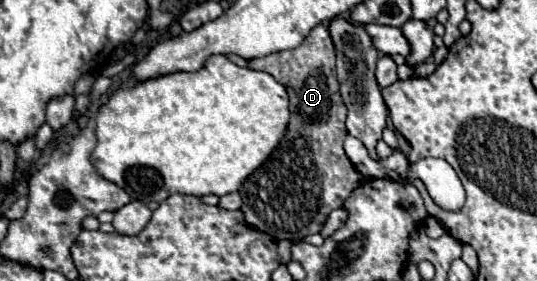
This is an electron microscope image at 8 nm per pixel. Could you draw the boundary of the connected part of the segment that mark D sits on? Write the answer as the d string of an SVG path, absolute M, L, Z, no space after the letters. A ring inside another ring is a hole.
M318 24L302 42L302 46L286 52L268 54L264 58L248 60L248 68L252 70L264 70L272 74L280 84L286 86L290 96L290 122L288 130L282 136L280 144L274 148L274 152L268 156L268 160L256 168L240 186L244 218L250 226L266 232L274 240L288 240L288 242L300 242L308 234L316 234L322 230L328 214L342 206L342 202L352 194L354 188L358 188L364 182L364 176L356 170L356 166L346 156L342 142L346 138L346 106L340 96L340 86L336 80L336 66L334 66L336 54L334 44L328 32L326 24Z

